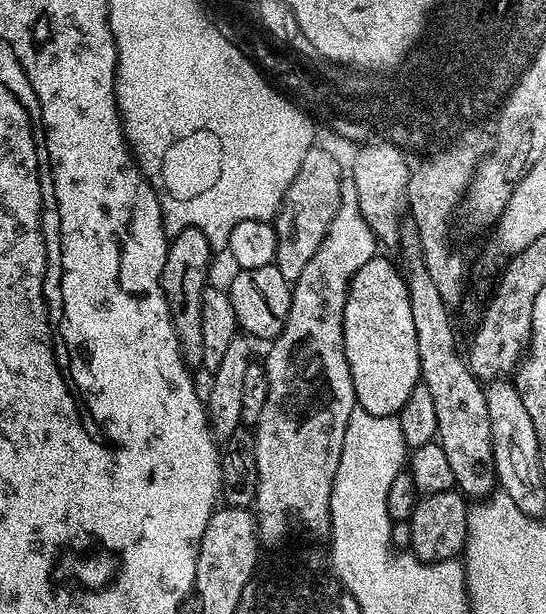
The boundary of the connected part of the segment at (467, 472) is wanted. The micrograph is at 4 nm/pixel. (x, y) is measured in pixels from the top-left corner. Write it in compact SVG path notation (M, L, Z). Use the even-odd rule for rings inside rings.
M409 223L402 228L399 245L403 247L403 276L409 288L411 315L415 319L415 335L419 343L421 381L427 391L431 391L431 399L435 403L436 436L443 451L447 451L456 488L466 498L484 499L499 485L485 389L469 369L462 350L461 353L457 350L457 333L453 330L453 317L449 314L451 305L443 299L443 295L439 295L435 279L431 279L427 271L421 233L415 224Z

